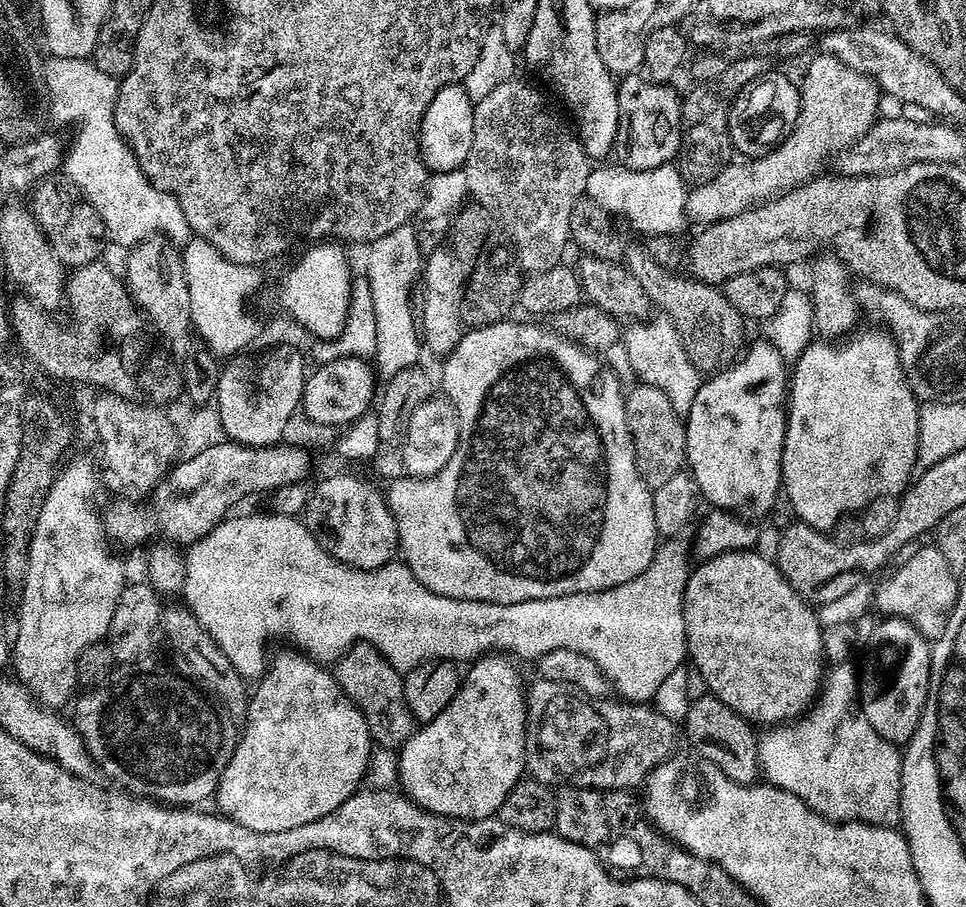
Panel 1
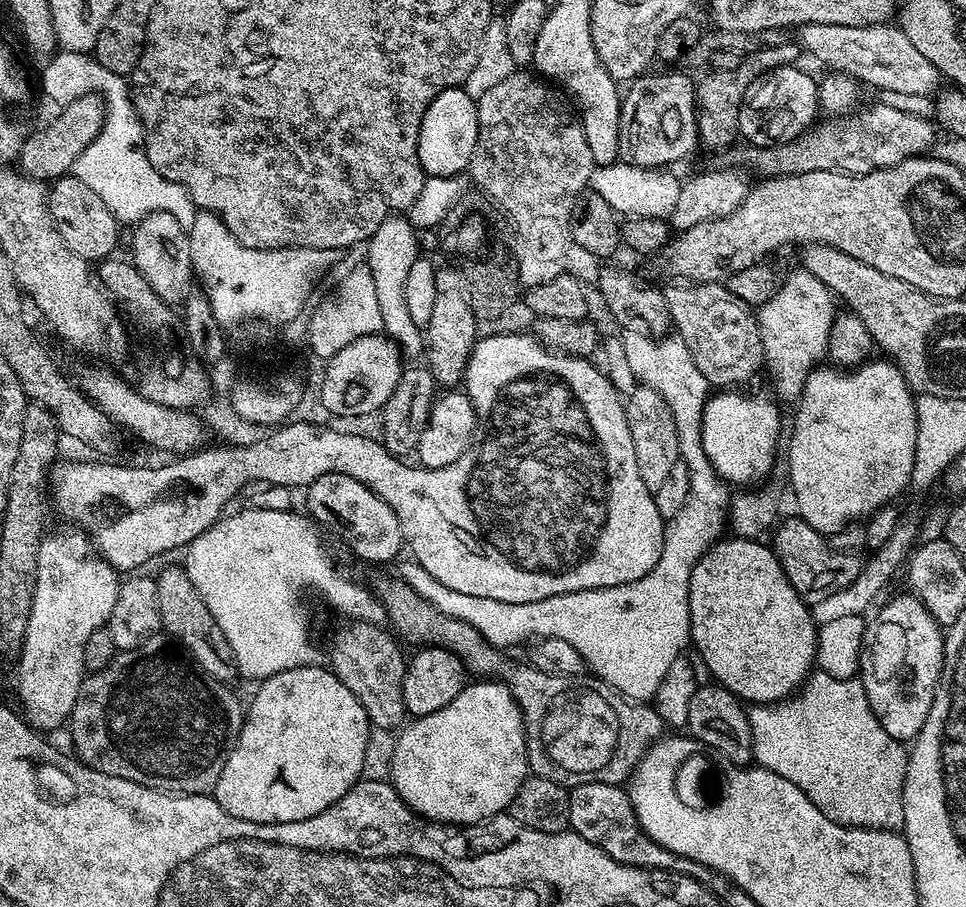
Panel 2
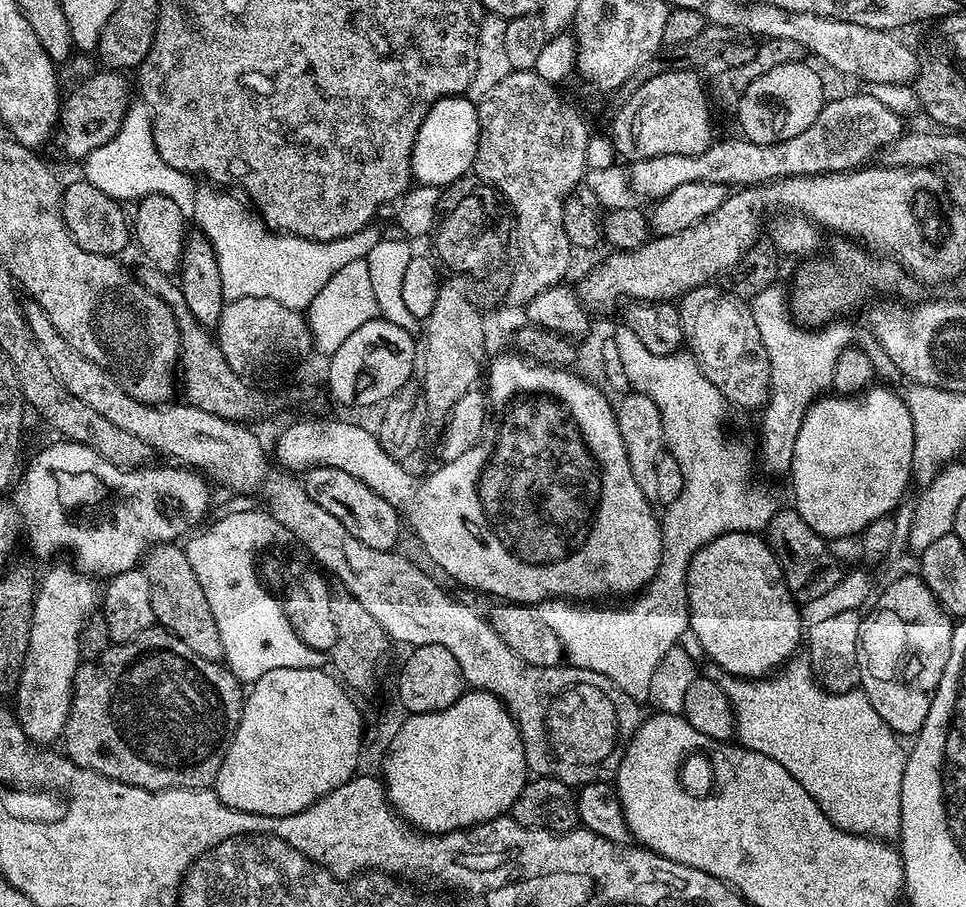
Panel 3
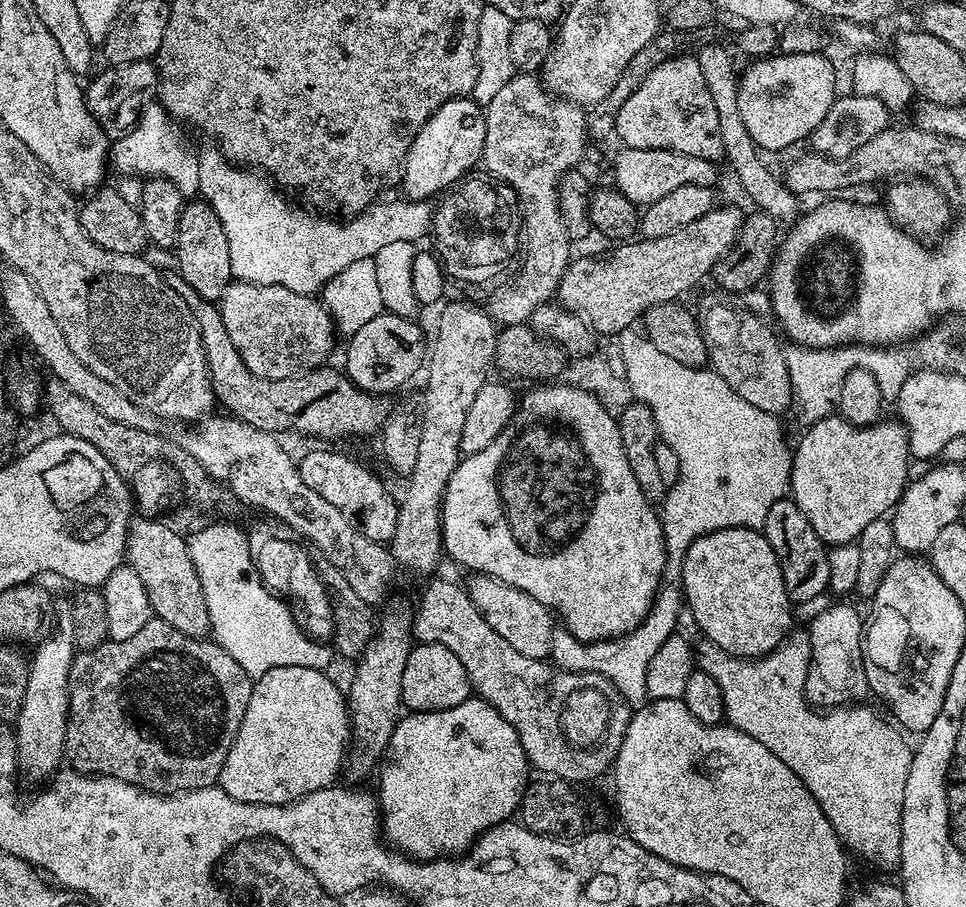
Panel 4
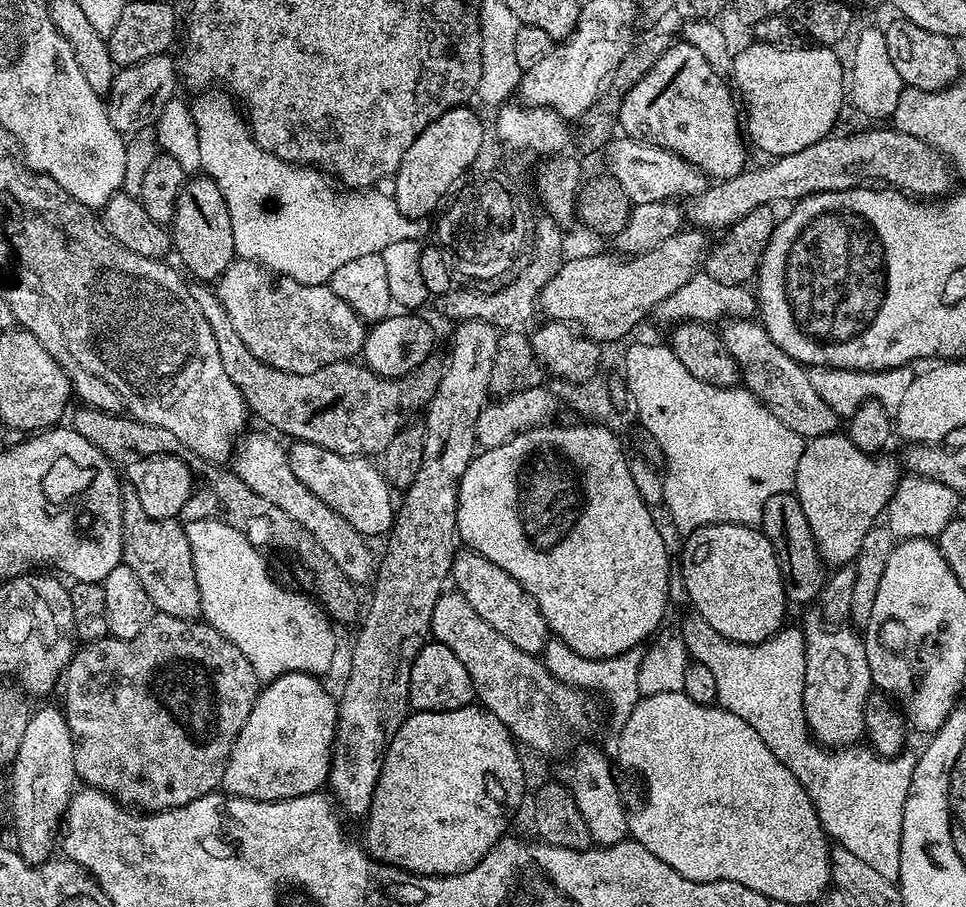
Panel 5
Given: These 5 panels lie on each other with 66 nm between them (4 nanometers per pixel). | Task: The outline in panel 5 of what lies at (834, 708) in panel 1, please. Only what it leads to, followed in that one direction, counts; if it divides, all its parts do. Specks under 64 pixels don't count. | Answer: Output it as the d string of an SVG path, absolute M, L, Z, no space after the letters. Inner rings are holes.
M689 614L678 624L682 642L686 642L689 657L695 663L706 666L714 674L714 683L718 686L716 704L730 714L738 714L746 726L751 726L758 733L758 738L770 746L770 754L802 782L802 790L810 794L810 802L820 819L820 825L829 837L840 836L839 843L850 854L862 858L882 878L899 881L900 851L902 850L902 814L914 778L916 756L911 751L899 752L896 756L881 756L871 747L845 746L829 750L819 741L813 739L808 728L806 714L803 712L803 679L806 675L806 644L803 627L785 626L757 644L739 644L726 639L706 618Z

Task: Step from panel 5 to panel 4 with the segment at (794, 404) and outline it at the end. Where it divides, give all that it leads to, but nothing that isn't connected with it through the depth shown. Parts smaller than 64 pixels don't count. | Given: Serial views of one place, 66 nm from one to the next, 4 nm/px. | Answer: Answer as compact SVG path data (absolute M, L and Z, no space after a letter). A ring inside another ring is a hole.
M712 304L704 316L702 312L702 331L711 371L718 373L738 398L746 398L750 406L758 406L758 410L763 412L781 414L794 404L790 374L787 372L785 349L764 323L747 308L735 308L732 304Z

